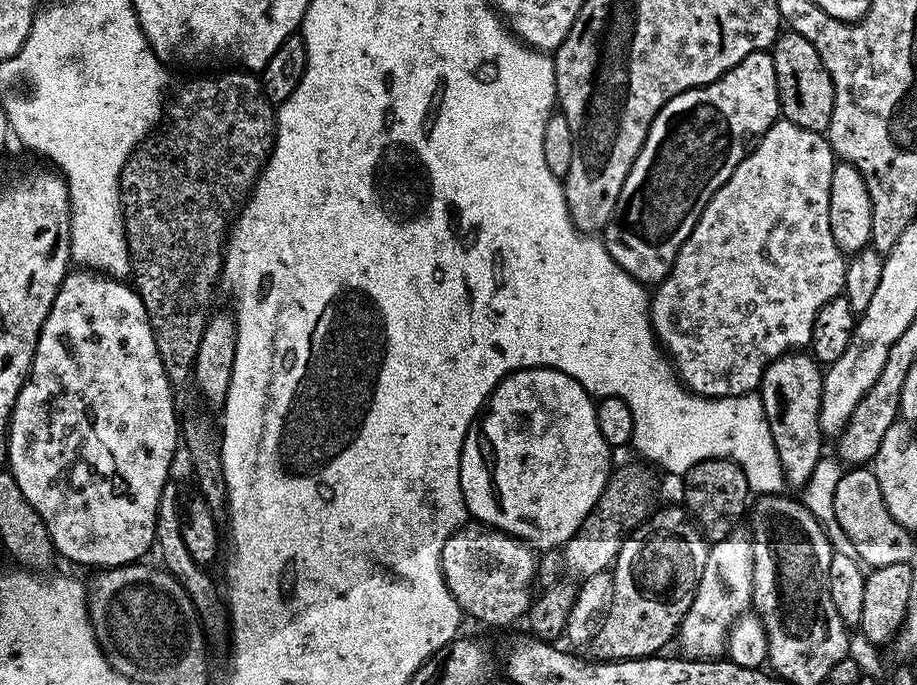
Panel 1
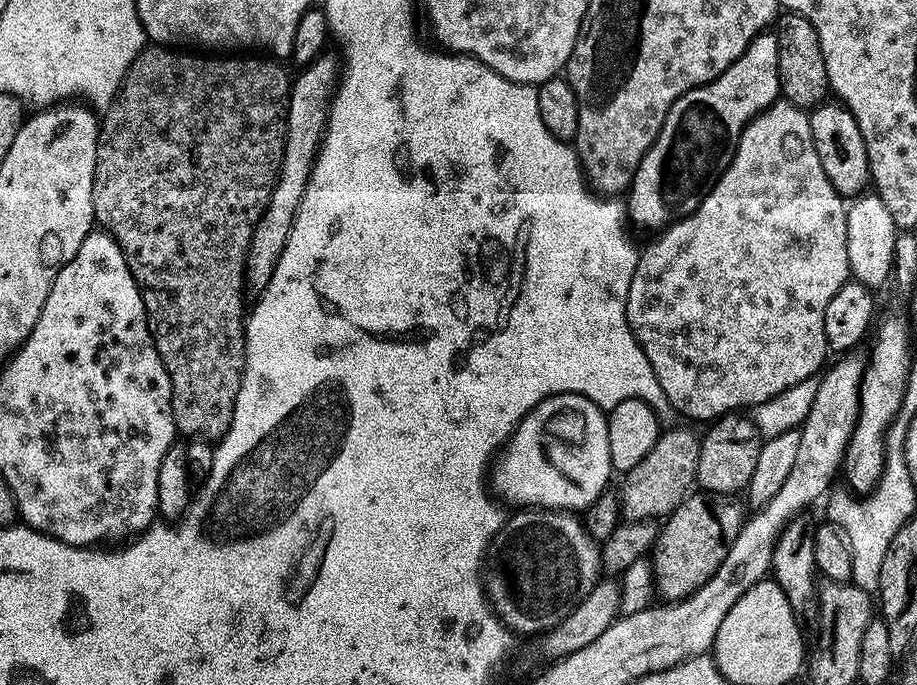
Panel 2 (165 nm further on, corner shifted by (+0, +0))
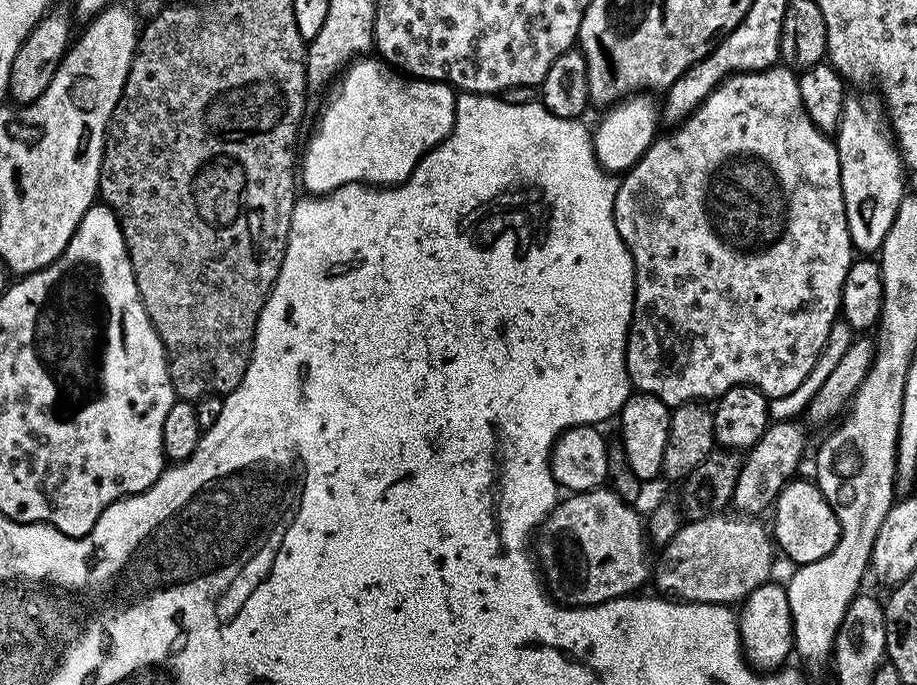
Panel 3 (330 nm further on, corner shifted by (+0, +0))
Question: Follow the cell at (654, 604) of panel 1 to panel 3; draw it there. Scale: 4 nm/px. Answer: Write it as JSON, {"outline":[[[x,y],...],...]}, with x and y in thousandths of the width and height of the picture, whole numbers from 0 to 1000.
{"outline":[[[865,612],[843,615],[831,639],[815,658],[798,723],[799,740],[806,749],[827,753],[829,747],[835,747],[845,734],[855,708],[867,696],[879,651],[879,636],[870,618]]]}

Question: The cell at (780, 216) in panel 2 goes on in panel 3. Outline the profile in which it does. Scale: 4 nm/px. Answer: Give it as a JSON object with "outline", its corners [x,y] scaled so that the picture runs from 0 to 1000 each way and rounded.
{"outline":[[[858,96],[836,99],[834,105],[809,105],[793,112],[755,162],[730,199],[711,206],[697,236],[679,253],[672,272],[670,324],[679,345],[694,390],[691,453],[685,477],[683,534],[688,565],[708,572],[723,590],[736,593],[756,587],[776,587],[806,561],[821,561],[839,585],[853,581],[888,540],[888,528],[901,505],[905,476],[916,461],[918,412],[931,378],[927,336],[923,330],[923,301],[918,289],[918,260],[914,219],[908,200],[892,190],[875,155],[869,107]]]}

